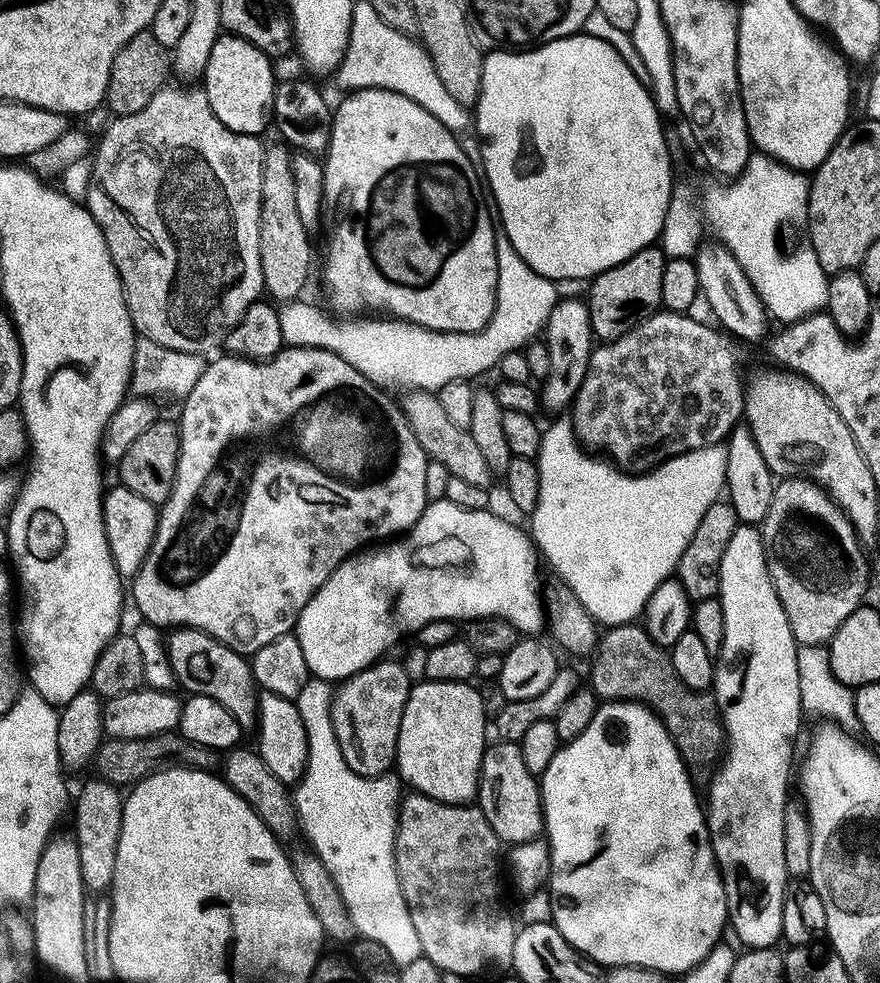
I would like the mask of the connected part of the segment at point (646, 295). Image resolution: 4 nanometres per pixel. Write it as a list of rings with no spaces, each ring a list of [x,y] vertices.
[[[649,246],[638,250],[638,254],[634,254],[626,262],[594,277],[591,281],[592,289],[589,290],[588,296],[586,295],[586,303],[590,310],[592,335],[597,341],[616,340],[640,323],[645,316],[652,315],[661,307],[665,259],[663,247]]]

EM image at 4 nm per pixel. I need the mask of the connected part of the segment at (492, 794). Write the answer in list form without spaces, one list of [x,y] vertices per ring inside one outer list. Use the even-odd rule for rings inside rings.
[[[516,742],[489,743],[480,767],[478,806],[486,814],[486,822],[505,845],[515,846],[521,840],[539,837],[544,832],[544,803],[540,797],[540,781],[530,772]]]

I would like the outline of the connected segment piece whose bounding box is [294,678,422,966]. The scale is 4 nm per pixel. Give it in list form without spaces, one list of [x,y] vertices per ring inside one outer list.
[[[312,678],[302,694],[295,699],[308,731],[308,769],[294,788],[298,824],[302,832],[304,828],[308,835],[307,843],[312,851],[324,863],[326,870],[330,870],[357,933],[363,939],[378,942],[378,946],[388,951],[397,966],[403,966],[421,959],[422,953],[418,933],[414,931],[414,922],[410,922],[410,910],[406,910],[400,879],[396,873],[396,813],[402,799],[402,784],[392,774],[360,776],[350,760],[348,764],[340,749],[336,728],[332,725],[332,688],[329,681]]]

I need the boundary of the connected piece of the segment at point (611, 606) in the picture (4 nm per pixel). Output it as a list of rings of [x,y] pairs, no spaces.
[[[556,418],[553,420],[556,421],[549,428],[545,427],[540,433],[539,454],[536,459],[539,470],[539,494],[538,502],[535,504],[535,510],[530,513],[530,520],[532,520],[530,535],[533,543],[536,544],[537,549],[541,552],[543,559],[545,556],[560,571],[560,576],[564,579],[561,581],[572,589],[576,599],[580,601],[581,606],[586,609],[589,616],[596,621],[597,625],[627,625],[629,622],[635,621],[632,619],[639,612],[641,615],[645,611],[648,599],[651,598],[653,590],[677,571],[680,556],[686,550],[688,543],[692,541],[692,535],[698,530],[698,522],[702,522],[706,510],[710,510],[710,506],[721,499],[722,493],[726,488],[727,447],[723,443],[711,444],[693,452],[684,452],[680,456],[672,456],[670,459],[657,464],[655,468],[645,471],[643,474],[629,474],[607,459],[604,459],[605,461],[599,460],[598,457],[588,454],[590,452],[582,447],[580,440],[576,437],[576,429],[573,428],[571,419]]]

